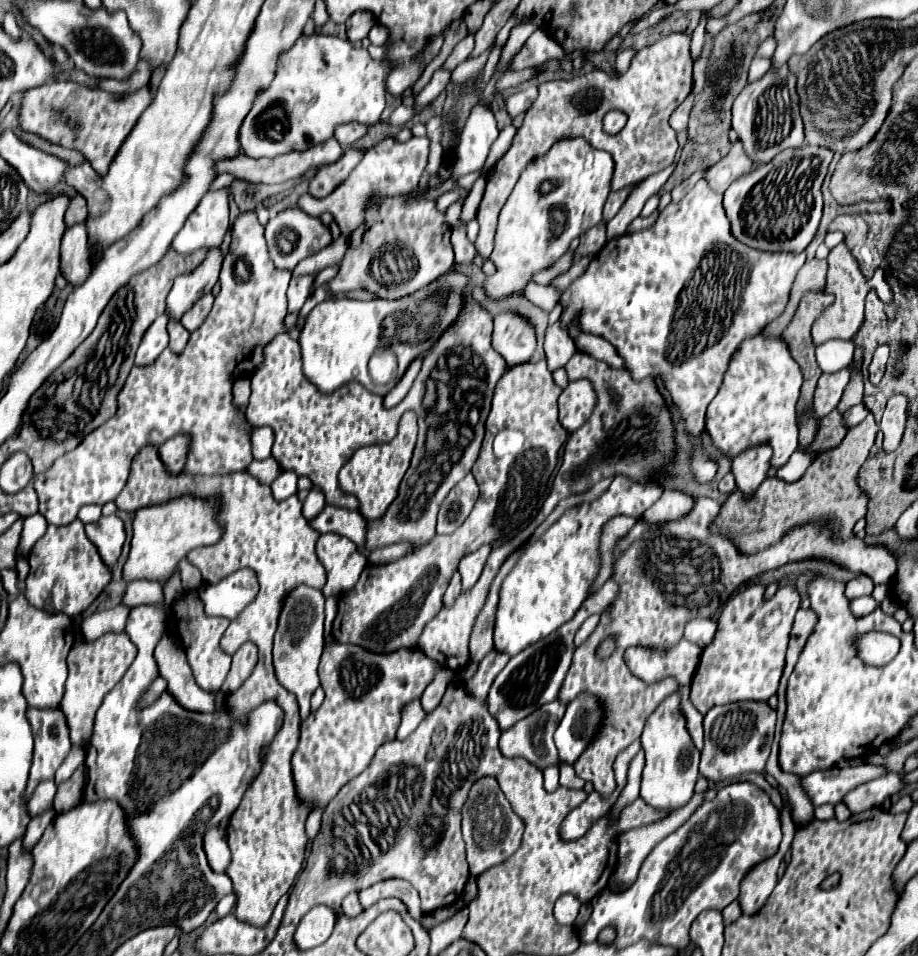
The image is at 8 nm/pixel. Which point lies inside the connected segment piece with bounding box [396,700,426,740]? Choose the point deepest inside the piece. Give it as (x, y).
(413, 713)

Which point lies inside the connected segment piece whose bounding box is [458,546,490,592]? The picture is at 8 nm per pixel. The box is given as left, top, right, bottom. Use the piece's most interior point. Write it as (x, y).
(471, 566)

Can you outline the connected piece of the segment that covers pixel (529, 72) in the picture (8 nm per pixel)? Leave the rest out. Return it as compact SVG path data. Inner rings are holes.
M537 67L524 69L521 71L508 71L500 80L498 80L495 88L495 92L502 92L506 88L515 87L521 83L526 82L526 80L533 78L538 70Z

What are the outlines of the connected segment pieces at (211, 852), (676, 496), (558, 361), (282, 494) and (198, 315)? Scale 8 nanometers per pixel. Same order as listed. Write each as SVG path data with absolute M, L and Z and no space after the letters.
M216 826L216 828L206 832L204 850L206 850L206 856L208 856L210 868L214 872L226 872L232 856L230 856L230 848L226 844L226 830L224 828Z
M666 489L662 498L648 508L643 518L648 524L664 524L664 522L680 520L694 507L693 497L685 491L677 489Z
M560 320L552 326L548 326L546 330L546 342L544 342L544 350L546 350L546 362L548 362L548 368L554 372L556 368L564 366L572 354L576 352L576 346L574 342L570 340L568 332L562 330L560 326Z
M284 472L282 476L278 476L272 482L272 494L276 500L284 500L292 494L296 494L296 482L298 482L298 474L294 472Z
M212 294L202 296L202 298L182 316L180 324L182 324L188 332L194 332L194 330L206 320L206 316L208 316L208 312L210 312L210 308L212 308L212 302L214 302L214 296L212 296Z

